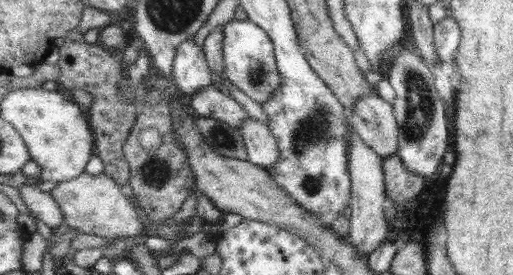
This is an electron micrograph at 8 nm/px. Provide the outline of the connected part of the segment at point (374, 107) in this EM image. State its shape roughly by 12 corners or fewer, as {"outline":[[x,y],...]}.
{"outline":[[376,93],[348,123],[381,159],[397,151],[392,106]]}

